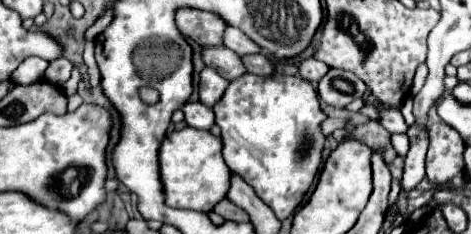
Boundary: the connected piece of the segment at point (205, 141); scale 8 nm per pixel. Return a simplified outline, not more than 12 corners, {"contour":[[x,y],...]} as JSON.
{"contour":[[191,127],[159,147],[169,207],[209,213],[231,171],[221,141]]}

